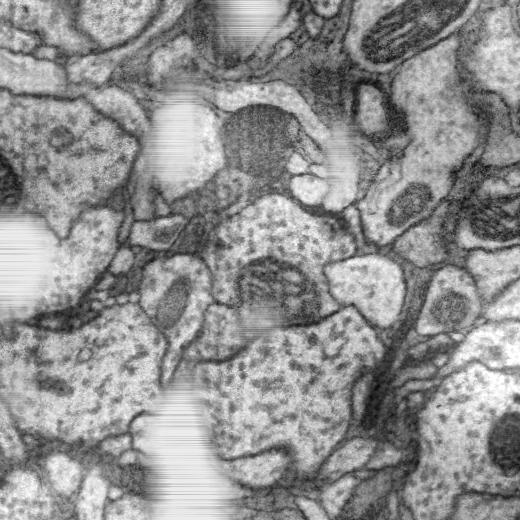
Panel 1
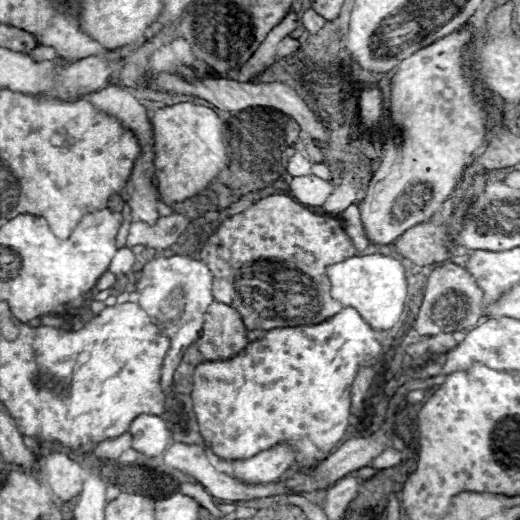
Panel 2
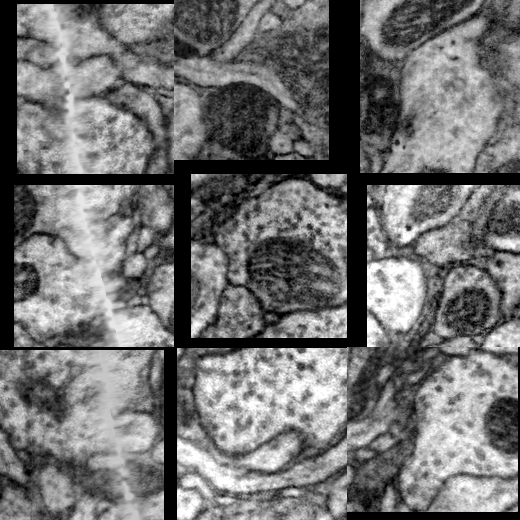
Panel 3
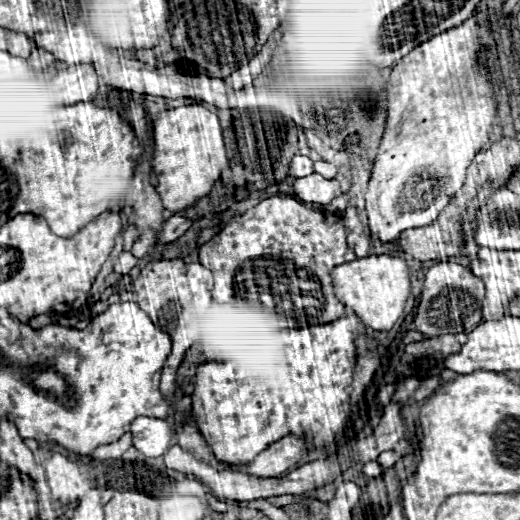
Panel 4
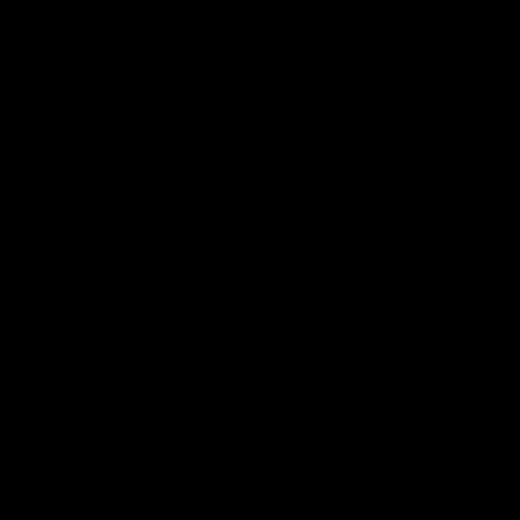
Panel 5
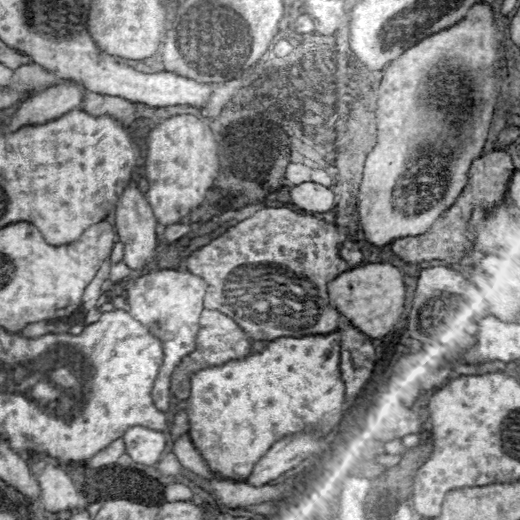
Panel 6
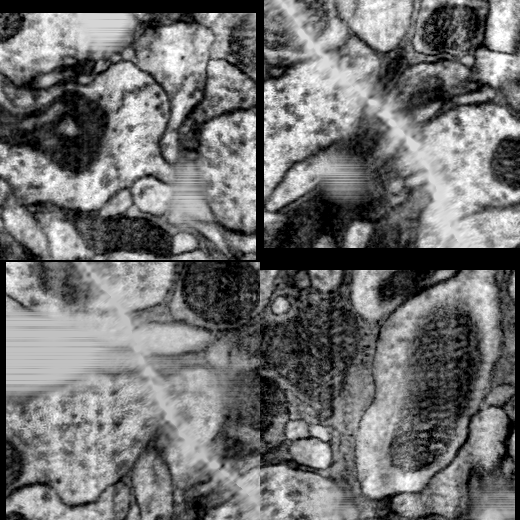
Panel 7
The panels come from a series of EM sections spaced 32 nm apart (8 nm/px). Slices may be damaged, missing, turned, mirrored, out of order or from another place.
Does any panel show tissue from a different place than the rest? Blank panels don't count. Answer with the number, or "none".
none

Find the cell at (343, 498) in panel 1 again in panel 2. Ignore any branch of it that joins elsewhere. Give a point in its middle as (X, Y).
(339, 497)

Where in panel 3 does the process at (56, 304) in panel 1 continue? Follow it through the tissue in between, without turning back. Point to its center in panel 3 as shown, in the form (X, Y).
(54, 294)

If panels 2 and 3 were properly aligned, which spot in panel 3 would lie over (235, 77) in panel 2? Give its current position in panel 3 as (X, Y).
(216, 54)

